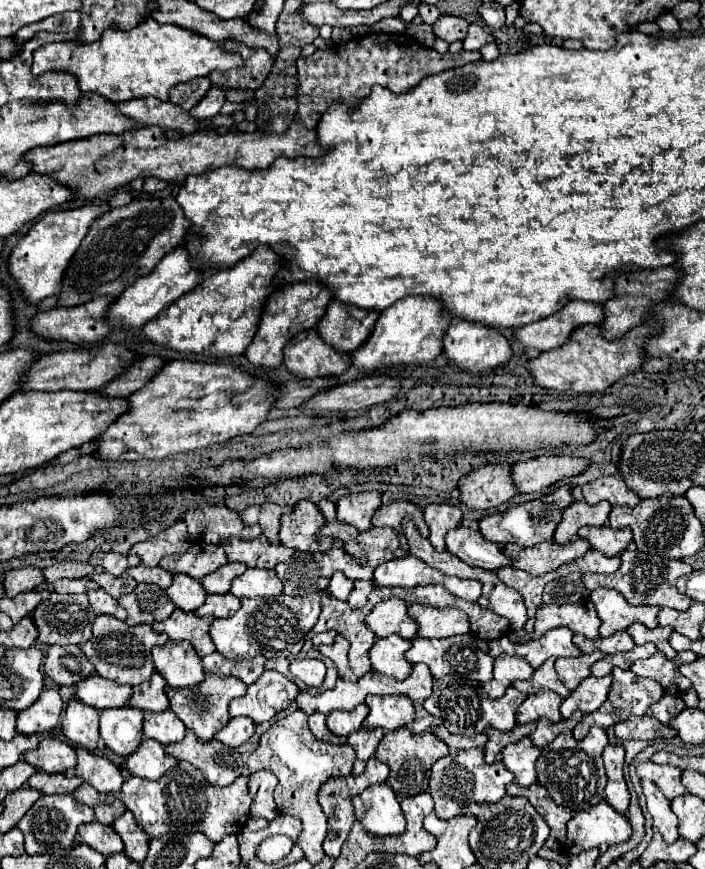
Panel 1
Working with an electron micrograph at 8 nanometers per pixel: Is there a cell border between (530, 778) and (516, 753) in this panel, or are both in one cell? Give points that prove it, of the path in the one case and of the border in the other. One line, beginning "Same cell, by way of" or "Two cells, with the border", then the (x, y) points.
Same cell, by way of (530, 775)

